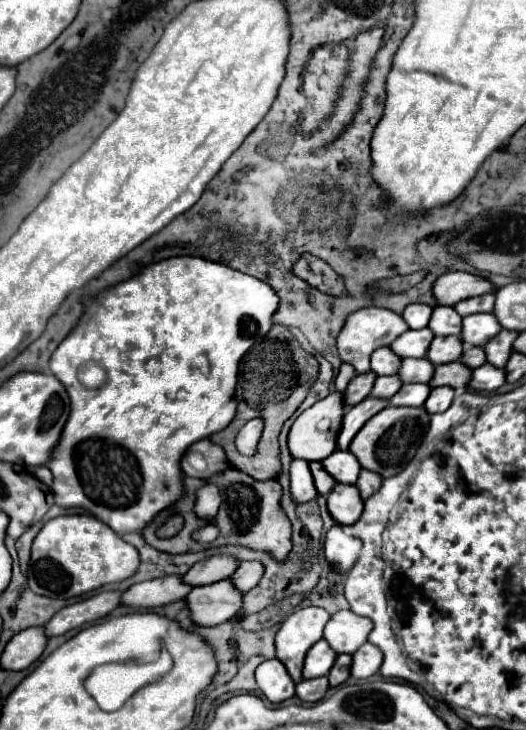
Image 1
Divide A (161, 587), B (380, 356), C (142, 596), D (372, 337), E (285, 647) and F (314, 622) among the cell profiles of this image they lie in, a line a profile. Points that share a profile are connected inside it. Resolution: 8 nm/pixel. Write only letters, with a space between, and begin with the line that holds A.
A C
B
D
E F

